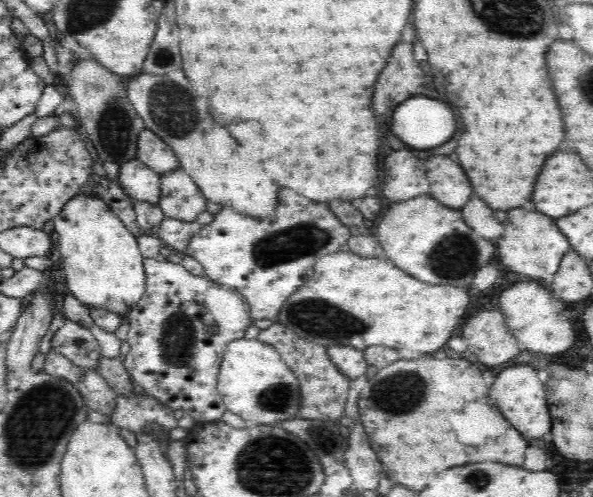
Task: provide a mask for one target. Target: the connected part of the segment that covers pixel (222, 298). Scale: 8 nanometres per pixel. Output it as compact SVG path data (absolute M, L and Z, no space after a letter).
M144 260L147 273L145 296L126 316L129 324L129 352L124 365L131 379L147 395L161 401L173 411L182 410L196 421L213 422L221 420L227 411L220 399L218 388L222 353L228 342L243 338L253 319L244 297L227 285L211 282L208 276L193 276L181 264L171 261Z

